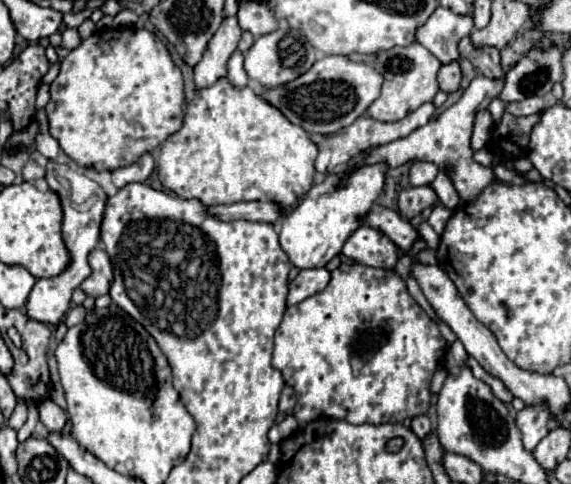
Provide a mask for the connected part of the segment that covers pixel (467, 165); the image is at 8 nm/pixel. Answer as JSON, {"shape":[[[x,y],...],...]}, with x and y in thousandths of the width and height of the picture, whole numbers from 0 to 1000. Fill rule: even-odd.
{"shape":[[[835,155],[825,167],[825,176],[811,188],[807,205],[797,217],[790,217],[786,225],[779,225],[762,250],[751,250],[748,258],[727,267],[720,279],[713,279],[706,287],[695,287],[688,295],[678,295],[678,300],[667,300],[667,304],[653,308],[639,324],[636,337],[674,333],[681,345],[695,345],[695,341],[706,341],[713,333],[755,333],[765,345],[779,349],[786,357],[786,366],[793,370],[793,382],[804,399],[804,424],[828,419],[849,386],[856,386],[860,378],[870,374],[860,345],[846,345],[846,341],[828,333],[828,308],[825,308],[828,246],[832,246],[832,233],[839,225],[849,225],[860,213],[863,200],[874,200],[874,192],[881,184],[881,171],[884,171],[881,163],[867,167],[867,163]]]}

